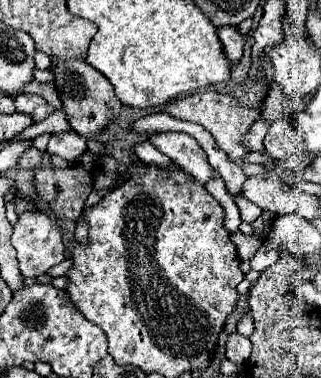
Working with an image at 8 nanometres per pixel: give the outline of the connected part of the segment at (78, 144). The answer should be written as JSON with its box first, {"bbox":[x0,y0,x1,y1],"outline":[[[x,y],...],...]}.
{"bbox":[46,132,86,162],"outline":[[[62,132],[62,134],[54,134],[48,142],[46,152],[48,154],[56,154],[62,156],[68,162],[76,162],[86,150],[86,140],[84,136],[78,136],[76,132]]]}

